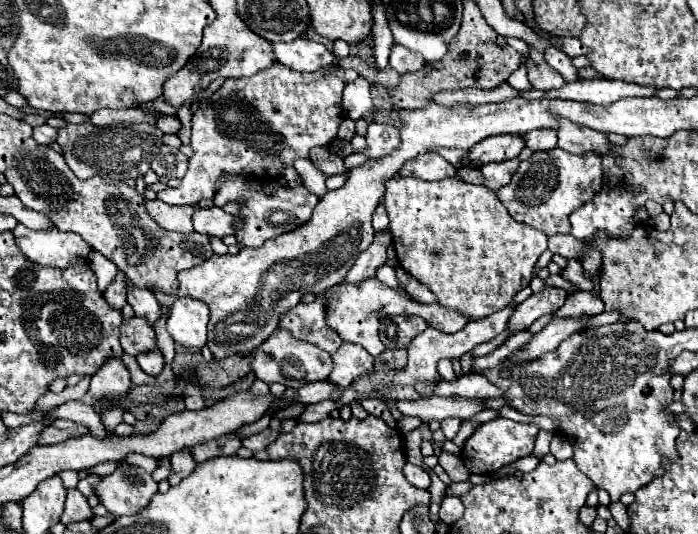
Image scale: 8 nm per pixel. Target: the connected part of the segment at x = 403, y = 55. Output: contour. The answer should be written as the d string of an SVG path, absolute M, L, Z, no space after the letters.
M394 44L392 52L390 52L390 66L398 72L398 74L406 74L406 72L416 72L424 66L424 58L416 56L416 52L408 52L408 48L404 48L402 44Z

